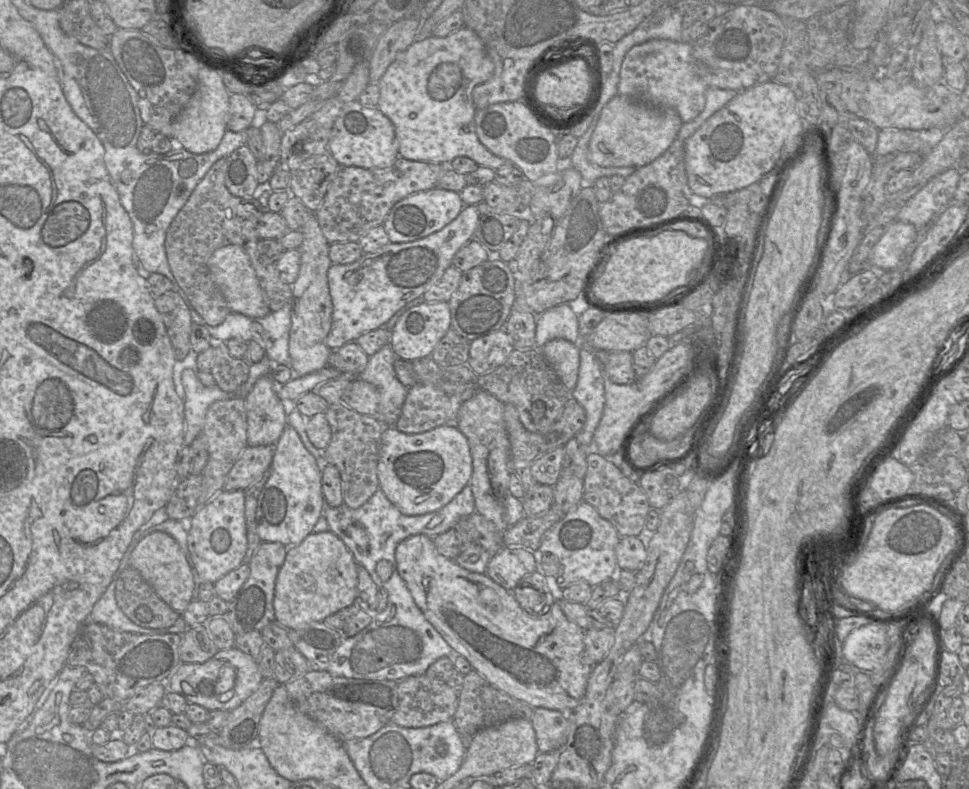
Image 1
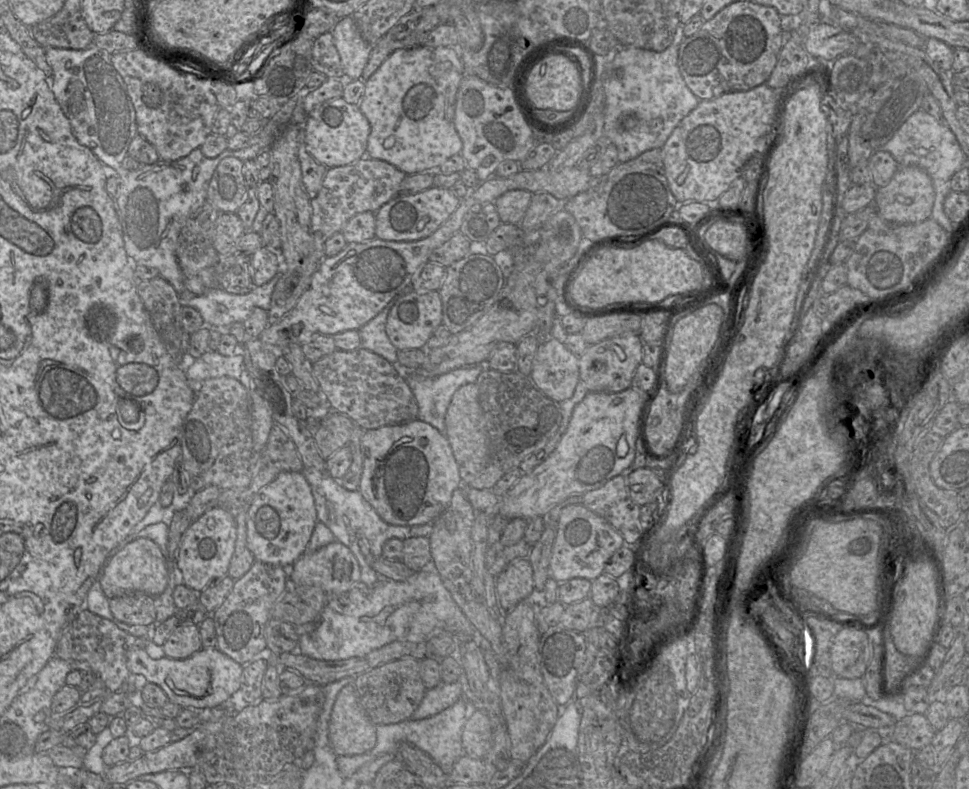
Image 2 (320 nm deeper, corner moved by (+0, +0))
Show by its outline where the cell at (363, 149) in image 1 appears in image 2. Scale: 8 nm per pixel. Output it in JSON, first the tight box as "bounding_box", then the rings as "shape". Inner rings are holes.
{"bounding_box":[304,97,371,169],"shape":[[[342,97],[327,100],[311,111],[304,123],[304,142],[308,153],[328,169],[346,166],[367,154],[371,126],[359,105],[346,102]]]}

